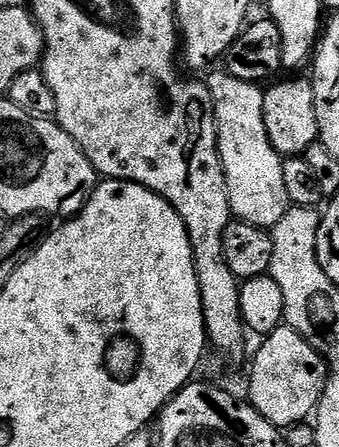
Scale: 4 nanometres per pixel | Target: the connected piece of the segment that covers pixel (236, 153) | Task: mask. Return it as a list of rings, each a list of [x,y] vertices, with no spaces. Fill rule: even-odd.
[[[226,71],[220,73],[209,72],[206,77],[208,90],[212,93],[212,102],[216,112],[216,142],[220,152],[220,162],[226,175],[226,187],[228,198],[232,208],[232,216],[235,220],[245,221],[259,229],[273,230],[286,215],[290,208],[290,202],[286,195],[286,183],[282,176],[282,167],[285,158],[270,143],[270,135],[266,135],[266,119],[262,115],[262,103],[264,102],[264,89],[255,81],[243,81],[234,79]]]

